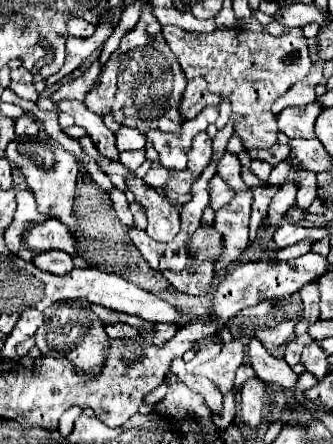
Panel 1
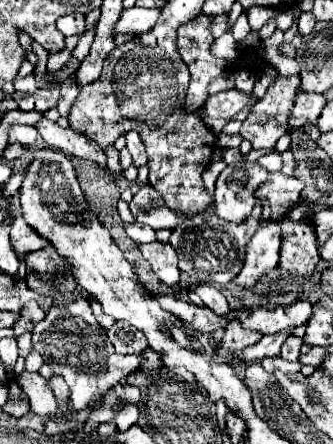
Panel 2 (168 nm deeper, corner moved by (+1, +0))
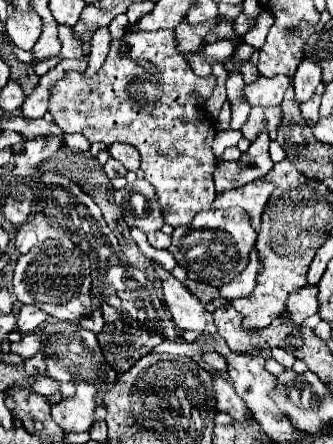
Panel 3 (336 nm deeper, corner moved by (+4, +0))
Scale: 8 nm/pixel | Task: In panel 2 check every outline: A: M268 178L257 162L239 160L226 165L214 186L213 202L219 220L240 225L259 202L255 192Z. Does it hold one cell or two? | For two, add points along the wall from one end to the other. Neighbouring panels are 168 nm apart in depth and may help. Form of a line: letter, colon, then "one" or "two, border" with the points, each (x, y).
A: one

